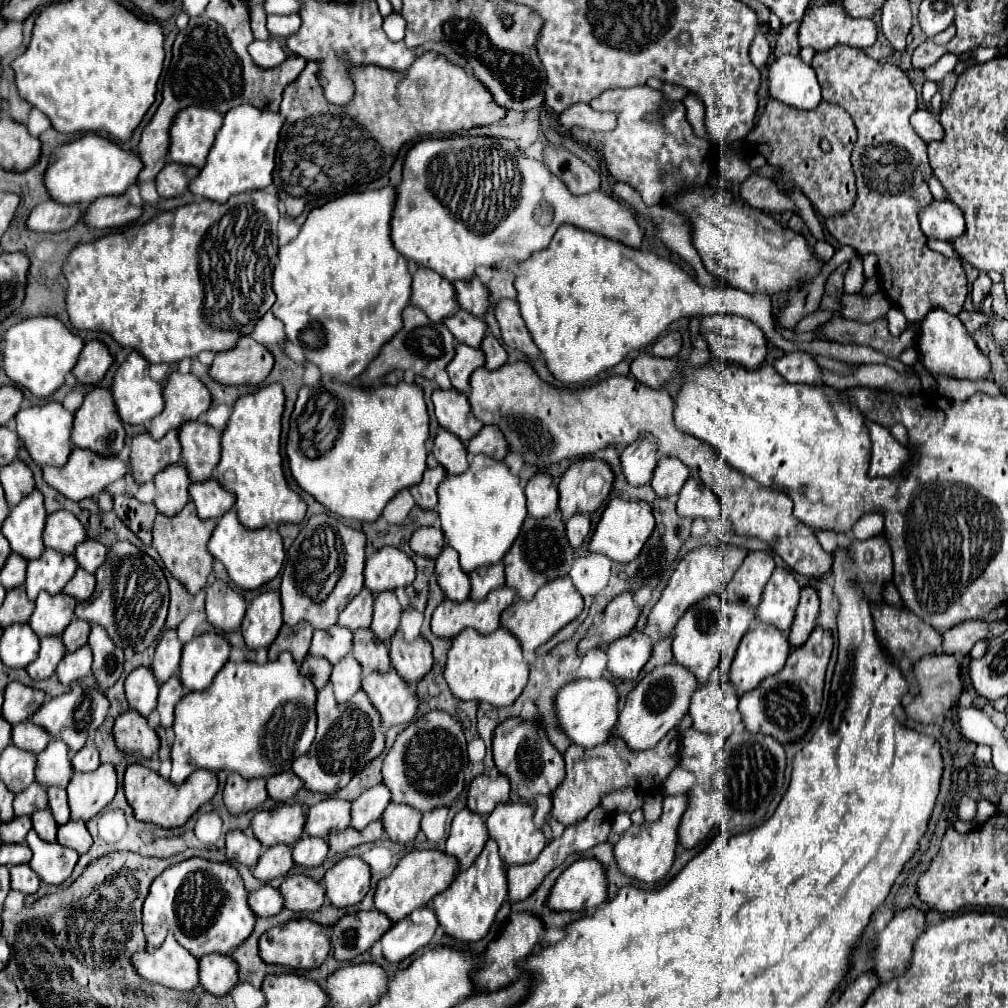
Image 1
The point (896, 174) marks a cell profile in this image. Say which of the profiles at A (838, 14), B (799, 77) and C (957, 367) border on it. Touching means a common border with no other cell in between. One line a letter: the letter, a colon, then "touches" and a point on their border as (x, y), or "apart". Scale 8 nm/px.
A: touches (841, 44)
B: touches (817, 80)
C: touches (939, 308)

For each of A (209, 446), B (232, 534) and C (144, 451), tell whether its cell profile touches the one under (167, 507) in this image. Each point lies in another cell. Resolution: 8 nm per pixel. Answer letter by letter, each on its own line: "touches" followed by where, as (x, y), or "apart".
A: touches (187, 471)
B: apart
C: touches (165, 467)

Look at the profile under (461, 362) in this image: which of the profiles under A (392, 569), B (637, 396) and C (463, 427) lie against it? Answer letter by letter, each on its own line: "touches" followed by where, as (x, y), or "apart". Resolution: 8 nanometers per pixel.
A: apart
B: touches (470, 376)
C: touches (459, 390)

